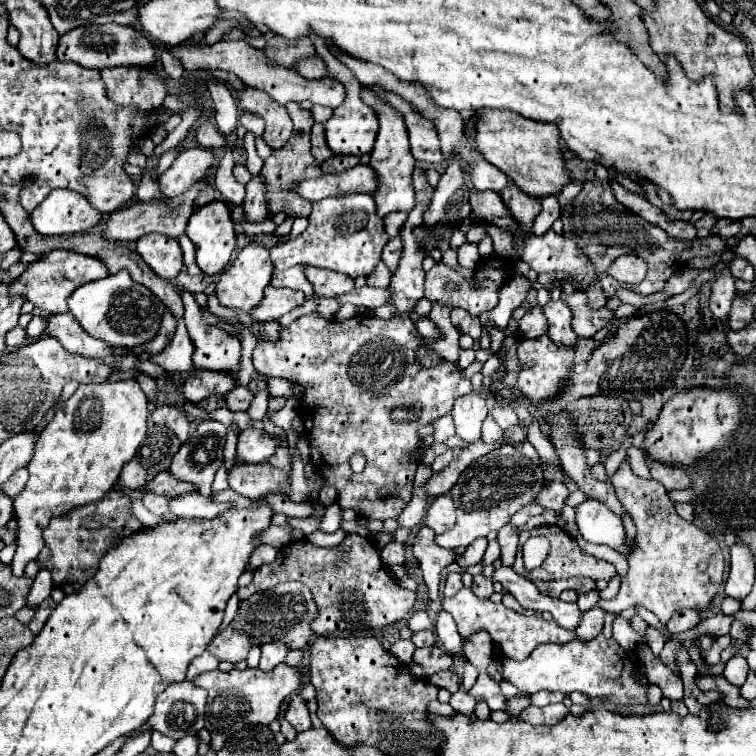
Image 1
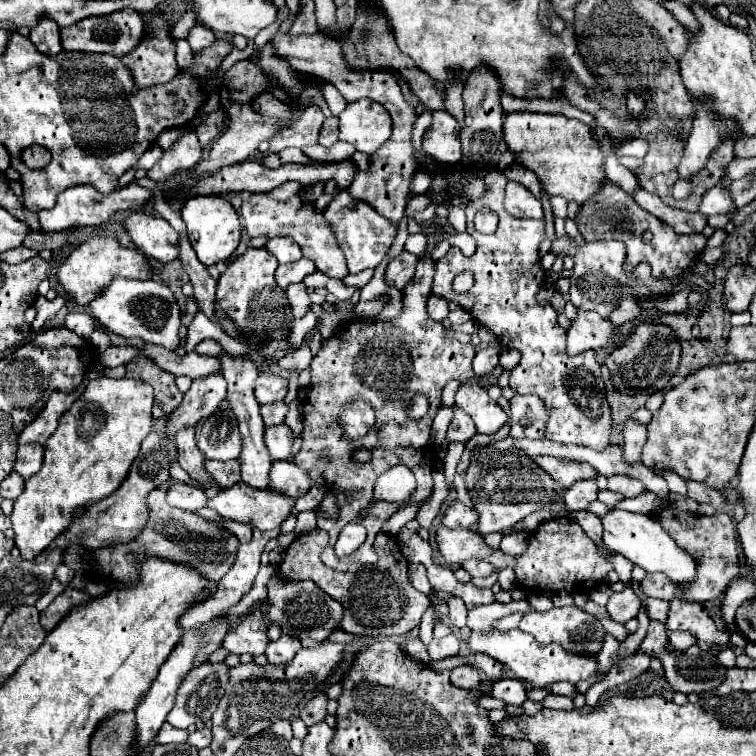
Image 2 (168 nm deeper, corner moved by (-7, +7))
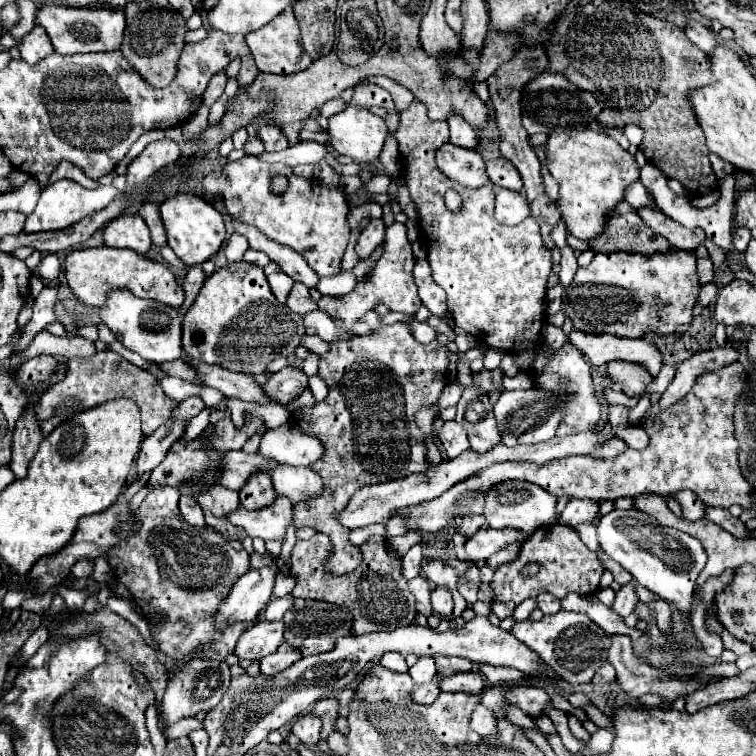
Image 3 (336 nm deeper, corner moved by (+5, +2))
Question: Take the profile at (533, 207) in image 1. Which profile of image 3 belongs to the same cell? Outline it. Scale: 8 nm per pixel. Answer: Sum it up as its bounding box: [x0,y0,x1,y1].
[486,157,522,191]

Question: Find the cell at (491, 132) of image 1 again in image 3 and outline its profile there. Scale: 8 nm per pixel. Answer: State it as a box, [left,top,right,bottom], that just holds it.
[546,129,638,241]

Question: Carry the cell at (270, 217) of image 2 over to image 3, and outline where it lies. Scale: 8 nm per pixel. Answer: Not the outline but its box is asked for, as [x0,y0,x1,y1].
[204,155,348,277]

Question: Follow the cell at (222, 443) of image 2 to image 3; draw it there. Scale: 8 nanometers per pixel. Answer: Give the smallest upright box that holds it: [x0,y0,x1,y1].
[206,412,266,451]

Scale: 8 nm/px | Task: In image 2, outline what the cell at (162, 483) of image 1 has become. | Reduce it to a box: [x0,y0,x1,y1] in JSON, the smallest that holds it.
[206,460,240,488]

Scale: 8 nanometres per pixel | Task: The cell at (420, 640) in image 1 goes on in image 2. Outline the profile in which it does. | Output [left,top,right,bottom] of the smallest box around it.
[428,636,460,660]

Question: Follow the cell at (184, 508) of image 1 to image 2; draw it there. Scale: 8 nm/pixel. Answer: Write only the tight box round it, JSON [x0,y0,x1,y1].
[208,482,294,532]

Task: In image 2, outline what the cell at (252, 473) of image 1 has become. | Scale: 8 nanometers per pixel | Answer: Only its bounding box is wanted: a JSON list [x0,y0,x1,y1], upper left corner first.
[270,460,312,498]

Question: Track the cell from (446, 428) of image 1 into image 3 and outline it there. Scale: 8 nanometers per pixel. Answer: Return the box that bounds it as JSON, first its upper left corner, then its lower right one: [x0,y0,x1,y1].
[440,421,470,457]

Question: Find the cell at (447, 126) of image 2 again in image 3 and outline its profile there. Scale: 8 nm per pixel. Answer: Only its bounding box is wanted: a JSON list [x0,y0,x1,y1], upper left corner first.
[436,141,488,187]

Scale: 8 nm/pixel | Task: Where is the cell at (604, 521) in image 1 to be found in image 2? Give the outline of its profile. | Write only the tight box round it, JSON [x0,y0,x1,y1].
[602,508,696,584]

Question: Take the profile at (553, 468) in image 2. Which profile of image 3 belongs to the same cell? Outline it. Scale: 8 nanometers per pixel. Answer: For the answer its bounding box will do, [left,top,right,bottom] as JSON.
[398,361,752,531]

